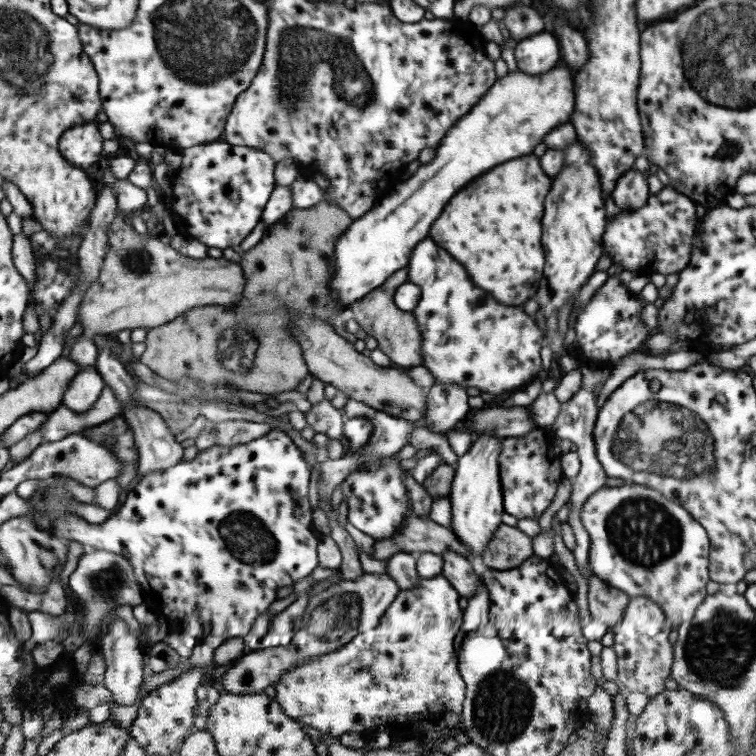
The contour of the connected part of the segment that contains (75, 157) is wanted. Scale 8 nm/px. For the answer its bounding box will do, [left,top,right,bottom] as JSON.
[60,122,106,169]

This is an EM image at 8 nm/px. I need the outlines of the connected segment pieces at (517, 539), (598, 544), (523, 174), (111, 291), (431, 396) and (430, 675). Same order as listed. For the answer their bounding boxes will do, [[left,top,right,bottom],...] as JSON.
[[482,525,534,570],[581,484,709,630],[430,154,553,306],[78,214,245,333],[422,384,472,435],[275,575,468,748]]

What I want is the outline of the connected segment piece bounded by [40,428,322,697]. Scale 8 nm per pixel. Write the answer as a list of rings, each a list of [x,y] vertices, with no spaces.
[[[273,428],[269,434],[252,440],[247,444],[241,444],[233,447],[223,447],[219,445],[212,446],[209,450],[199,452],[191,461],[181,461],[177,466],[171,467],[163,473],[151,473],[147,477],[140,477],[135,486],[129,491],[126,501],[120,510],[115,513],[107,522],[101,525],[89,523],[79,515],[69,515],[63,517],[61,522],[53,524],[54,518],[47,513],[40,516],[41,529],[55,531],[57,537],[61,539],[77,541],[86,549],[108,550],[128,558],[133,565],[135,576],[141,583],[143,590],[144,604],[152,612],[170,616],[170,620],[175,618],[184,620],[193,620],[190,614],[205,614],[205,622],[209,622],[209,635],[206,637],[199,636],[198,646],[194,648],[189,662],[181,662],[175,668],[160,673],[149,673],[145,682],[145,694],[148,695],[163,684],[170,683],[184,671],[199,668],[200,666],[213,666],[215,664],[214,651],[219,648],[226,640],[232,638],[241,638],[247,636],[253,625],[256,624],[257,618],[268,611],[269,606],[277,599],[277,592],[281,586],[293,586],[301,578],[309,576],[317,566],[320,566],[320,554],[318,546],[322,534],[313,524],[313,506],[309,504],[309,484],[311,484],[311,470],[309,463],[303,458],[304,452],[296,445],[296,442],[281,428]]]

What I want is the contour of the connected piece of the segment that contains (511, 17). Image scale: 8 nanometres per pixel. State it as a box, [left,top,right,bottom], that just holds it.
[502,6,545,42]

